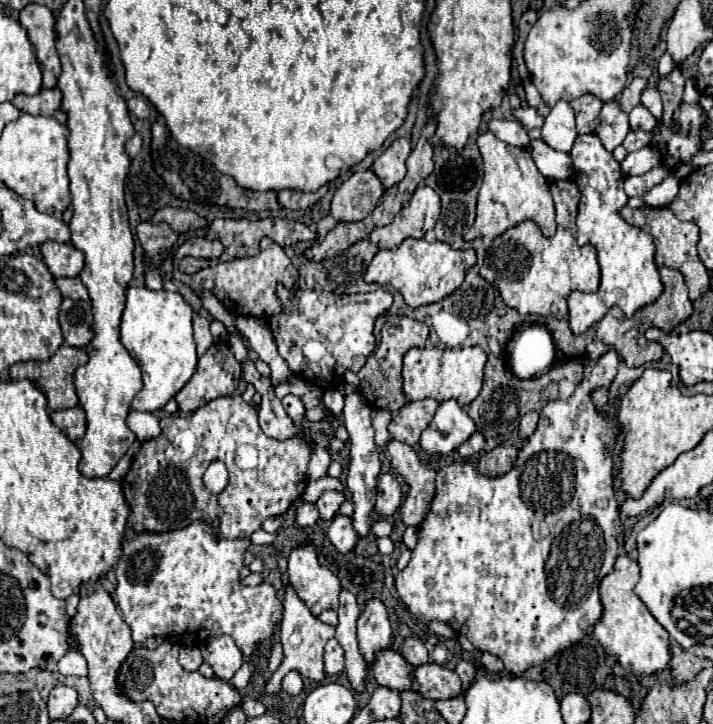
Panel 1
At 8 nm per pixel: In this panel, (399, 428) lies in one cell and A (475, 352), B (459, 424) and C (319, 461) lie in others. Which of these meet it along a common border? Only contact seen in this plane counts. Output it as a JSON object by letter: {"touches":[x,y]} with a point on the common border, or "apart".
{"A":{"touches":[423,399]},"B":{"touches":[427,425]},"C":"apart"}

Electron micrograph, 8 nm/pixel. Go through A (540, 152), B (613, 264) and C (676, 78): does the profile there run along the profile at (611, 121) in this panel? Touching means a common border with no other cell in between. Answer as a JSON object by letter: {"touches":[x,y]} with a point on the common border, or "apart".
{"A":"apart","B":{"touches":[602,143]},"C":"apart"}

